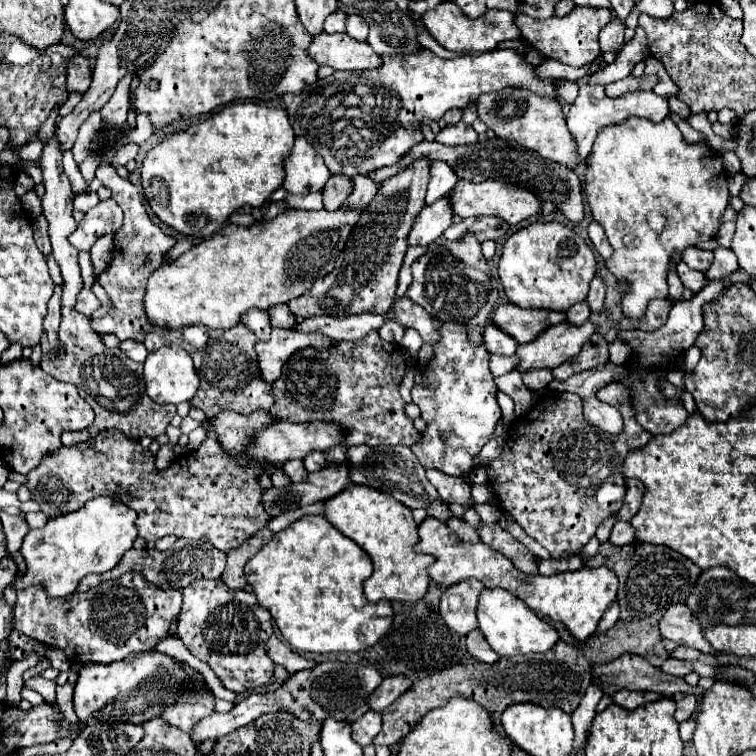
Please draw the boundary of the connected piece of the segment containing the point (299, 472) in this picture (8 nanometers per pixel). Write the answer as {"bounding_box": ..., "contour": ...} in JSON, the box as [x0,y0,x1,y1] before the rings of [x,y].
{"bounding_box":[284,459,308,481],"contour":[[[290,459],[288,463],[284,463],[284,471],[286,475],[292,479],[292,481],[304,481],[308,471],[304,469],[304,463],[302,459]]]}

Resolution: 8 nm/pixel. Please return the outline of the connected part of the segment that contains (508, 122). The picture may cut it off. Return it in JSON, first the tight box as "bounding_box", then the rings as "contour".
{"bounding_box":[478,89,580,169],"contour":[[[502,89],[492,95],[480,95],[478,117],[500,139],[516,141],[518,145],[540,153],[544,159],[558,161],[570,169],[574,169],[580,163],[580,159],[576,157],[576,143],[568,133],[564,121],[562,105],[556,99],[544,99],[540,95],[532,95],[530,91],[520,91],[520,89]]]}

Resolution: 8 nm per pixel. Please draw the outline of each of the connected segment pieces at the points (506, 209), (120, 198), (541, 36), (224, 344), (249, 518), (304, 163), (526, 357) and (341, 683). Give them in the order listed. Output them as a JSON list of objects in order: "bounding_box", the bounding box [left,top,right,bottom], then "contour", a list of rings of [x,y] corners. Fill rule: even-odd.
[{"bounding_box":[452,181,542,225],"contour":[[[458,181],[454,187],[454,197],[452,197],[452,209],[454,215],[460,217],[480,217],[480,215],[496,215],[504,219],[510,225],[516,225],[532,215],[538,215],[542,205],[536,195],[530,195],[530,191],[520,189],[510,183],[502,181],[484,181],[484,183],[470,183],[470,181]]]},{"bounding_box":[92,165,180,351],"contour":[[[100,165],[96,171],[96,177],[102,181],[102,185],[106,185],[112,191],[112,199],[124,209],[124,225],[120,227],[120,231],[114,235],[114,257],[112,263],[104,269],[104,273],[98,275],[98,283],[106,289],[106,293],[110,295],[112,303],[114,303],[114,311],[102,319],[92,319],[92,327],[96,333],[104,335],[104,333],[112,333],[116,335],[120,341],[132,339],[138,343],[144,343],[148,351],[158,351],[164,345],[170,343],[178,343],[180,339],[180,329],[160,329],[154,327],[152,323],[148,323],[146,315],[144,315],[144,307],[142,307],[142,299],[144,299],[144,289],[146,289],[146,281],[148,277],[160,267],[164,265],[164,253],[168,249],[172,249],[172,245],[176,243],[172,237],[164,235],[162,229],[158,225],[152,223],[152,219],[148,217],[138,189],[128,181],[122,179],[112,165]]]},{"bounding_box":[516,7,610,67],"contour":[[[574,7],[570,15],[564,17],[548,17],[548,19],[532,19],[528,15],[516,15],[516,25],[522,31],[522,37],[544,53],[548,59],[558,59],[560,63],[582,67],[590,65],[600,55],[598,33],[608,23],[610,11],[602,7]]]},{"bounding_box":[190,323,274,419],"contour":[[[238,323],[236,327],[232,327],[228,331],[220,331],[220,335],[216,339],[212,339],[204,349],[196,351],[192,355],[192,359],[194,359],[194,367],[198,371],[198,377],[200,377],[200,389],[194,395],[194,399],[190,401],[190,405],[200,407],[208,419],[218,415],[218,411],[222,411],[222,409],[232,409],[232,411],[238,411],[244,415],[248,415],[256,409],[270,409],[274,403],[272,385],[264,383],[264,379],[260,379],[258,359],[256,359],[256,351],[254,351],[256,341],[258,341],[256,335],[248,327]]]},{"bounding_box":[28,431,270,553],"contour":[[[102,431],[96,439],[88,443],[74,445],[74,447],[60,447],[42,463],[30,471],[28,475],[28,489],[32,491],[32,499],[40,503],[46,517],[58,517],[64,513],[72,513],[80,509],[88,499],[100,495],[132,495],[132,509],[138,513],[136,527],[138,537],[146,541],[156,541],[166,535],[176,535],[184,539],[202,539],[210,541],[222,553],[236,549],[244,543],[250,535],[266,527],[270,519],[262,507],[262,487],[258,485],[260,471],[256,469],[242,469],[240,465],[232,463],[222,447],[216,443],[216,437],[208,435],[204,439],[206,449],[194,451],[190,457],[184,457],[184,473],[160,473],[154,465],[154,455],[144,449],[140,443],[128,439],[120,431]]]},{"bounding_box":[282,137,330,195],"contour":[[[296,137],[292,155],[286,161],[286,181],[282,187],[288,193],[308,195],[322,191],[328,177],[330,171],[318,151],[304,137]]]},{"bounding_box":[516,321,596,371],"contour":[[[568,321],[548,327],[532,343],[518,345],[516,355],[520,359],[518,371],[558,367],[574,357],[582,345],[596,333],[596,323],[588,321],[582,325],[572,325]]]},{"bounding_box":[192,663,382,745],"contour":[[[320,663],[312,669],[298,671],[292,675],[278,691],[266,691],[266,693],[250,693],[242,697],[230,713],[212,713],[210,717],[202,719],[192,729],[192,741],[194,745],[206,741],[206,739],[218,739],[220,735],[228,733],[256,721],[260,715],[266,713],[280,713],[286,711],[302,721],[324,721],[328,717],[334,717],[336,721],[346,721],[356,709],[360,709],[368,695],[380,685],[382,675],[374,667],[364,665],[350,665],[350,663]]]}]

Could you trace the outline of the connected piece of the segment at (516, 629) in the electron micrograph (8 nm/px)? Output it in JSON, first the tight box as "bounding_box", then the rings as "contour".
{"bounding_box":[476,589,558,657],"contour":[[[484,589],[480,593],[476,619],[478,619],[478,629],[484,633],[492,651],[496,651],[502,657],[544,653],[558,641],[558,633],[552,625],[538,619],[536,613],[524,601],[516,599],[516,595],[504,589]]]}

